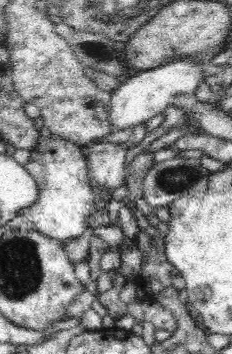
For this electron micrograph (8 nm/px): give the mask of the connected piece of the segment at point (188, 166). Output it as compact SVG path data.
M174 157L169 161L155 163L147 173L144 180L143 197L151 207L167 207L179 197L194 192L202 192L209 184L210 172L203 167L200 159L184 159L183 157Z

